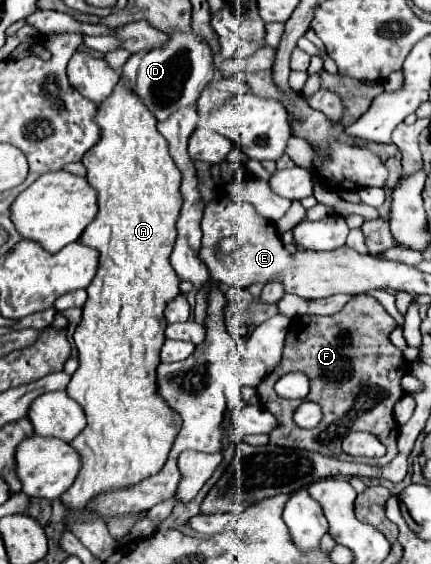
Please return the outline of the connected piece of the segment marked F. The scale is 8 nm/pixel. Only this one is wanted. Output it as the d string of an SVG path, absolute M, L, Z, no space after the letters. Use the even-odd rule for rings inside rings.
M355 295L339 313L329 315L329 317L319 317L319 315L303 315L303 317L295 317L291 321L291 329L285 341L285 349L283 349L283 359L279 363L279 367L257 387L259 393L259 401L263 403L265 409L269 409L277 421L281 421L281 425L277 425L277 429L273 429L271 443L273 445L281 445L281 447L295 447L295 449L309 449L309 451L317 451L321 455L329 455L329 457L339 457L343 459L343 449L341 449L341 441L349 431L369 431L367 427L373 427L373 435L379 437L379 441L387 447L387 455L381 459L373 459L373 465L387 465L395 455L397 455L397 421L393 417L393 405L403 397L403 387L401 387L401 377L409 371L407 369L407 361L403 359L403 351L397 349L391 341L389 341L389 333L397 327L395 319L383 309L383 305L379 301L375 301L369 295ZM289 371L301 371L309 377L311 381L311 391L305 397L307 401L317 401L323 409L323 421L319 423L319 427L307 431L307 429L299 429L293 423L293 411L297 409L297 405L301 403L301 399L295 401L287 401L283 397L279 397L273 389L275 381L279 375L289 373Z

